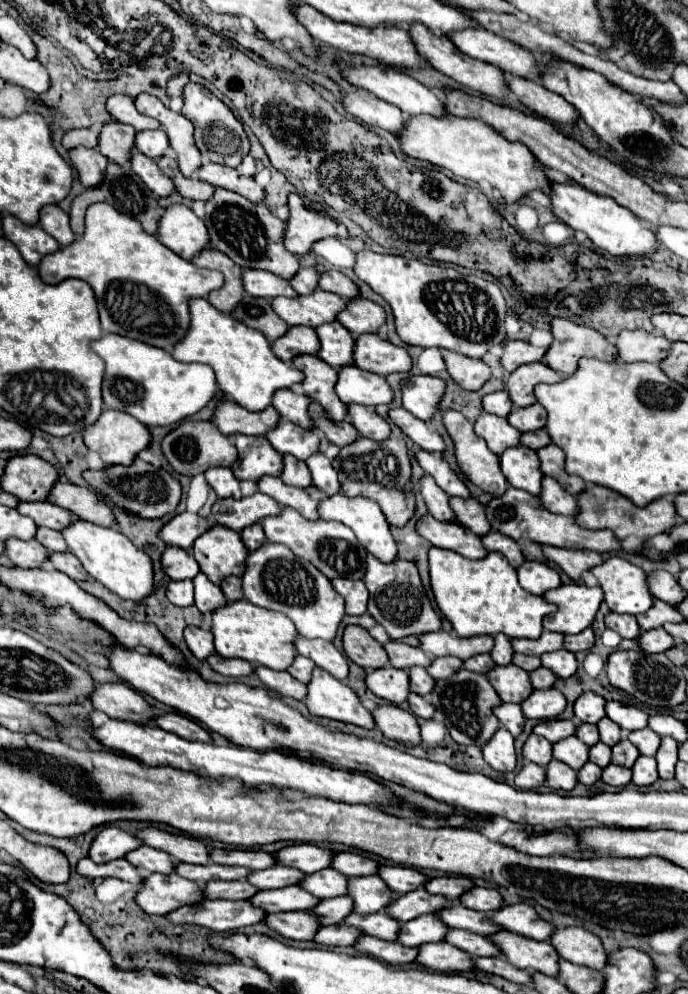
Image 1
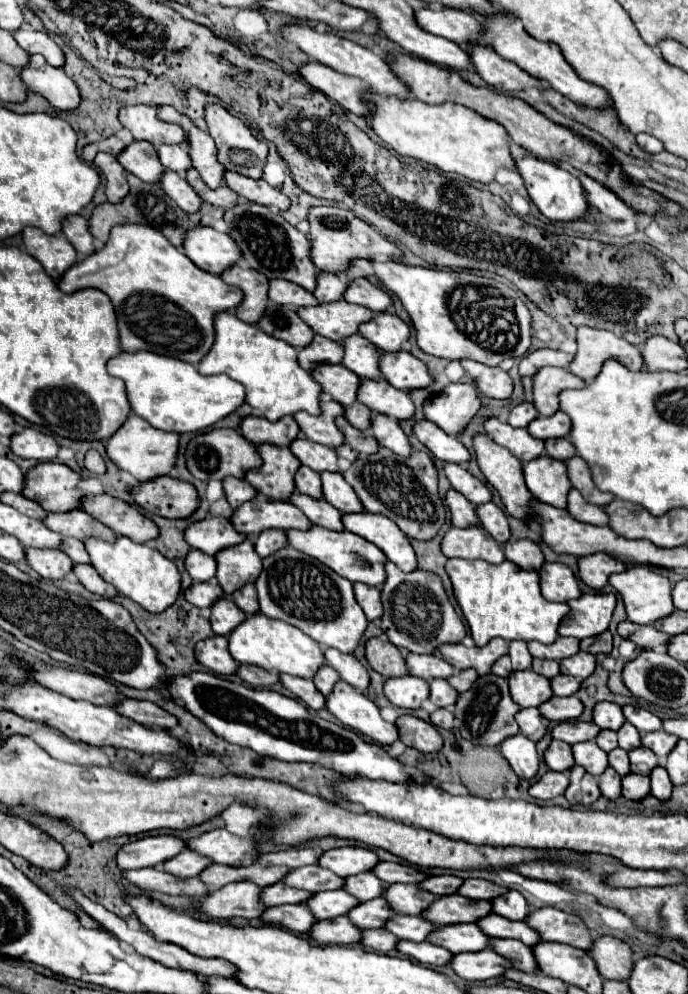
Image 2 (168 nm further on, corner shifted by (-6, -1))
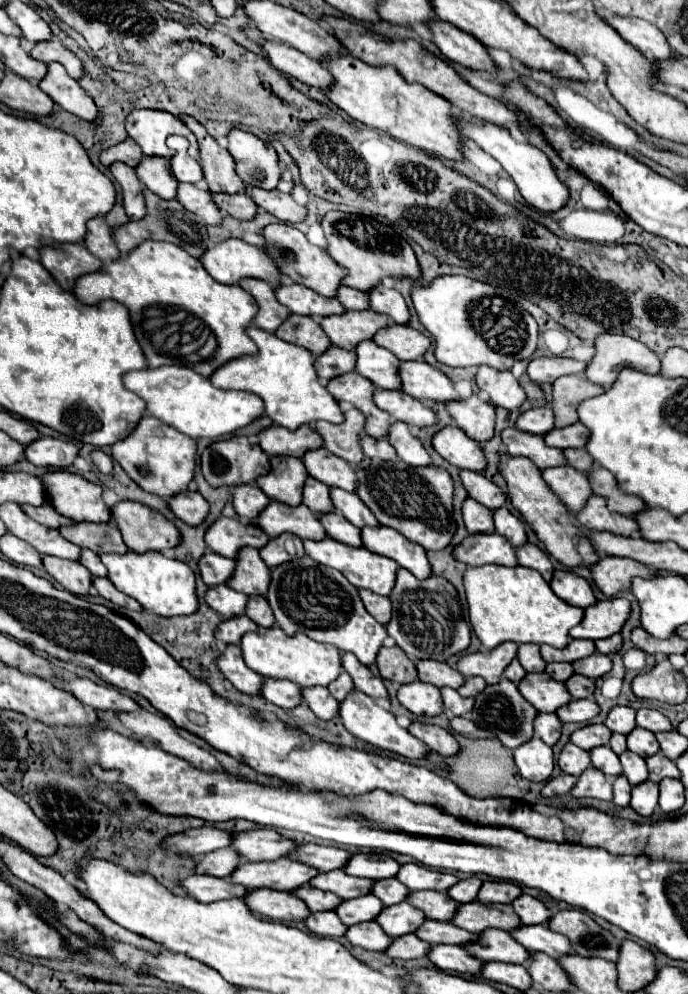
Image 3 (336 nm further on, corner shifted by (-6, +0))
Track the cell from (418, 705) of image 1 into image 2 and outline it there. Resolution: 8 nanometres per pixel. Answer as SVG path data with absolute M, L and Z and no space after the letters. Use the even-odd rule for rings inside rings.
M437 708L433 714L431 714L431 722L435 726L441 726L441 728L447 728L451 730L453 728L453 712L445 710L445 708Z

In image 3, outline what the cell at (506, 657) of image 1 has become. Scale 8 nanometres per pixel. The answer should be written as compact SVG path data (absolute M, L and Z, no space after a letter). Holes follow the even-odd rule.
M523 643L519 645L519 655L517 655L519 663L525 667L527 673L539 673L545 671L545 661L539 655L539 647L535 643Z

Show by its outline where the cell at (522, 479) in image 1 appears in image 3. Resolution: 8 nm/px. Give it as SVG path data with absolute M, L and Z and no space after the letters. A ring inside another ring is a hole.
M571 465L563 467L551 467L541 471L545 483L561 497L561 501L567 505L571 513L579 513L581 507L585 507L585 501L593 491L589 489L589 477Z

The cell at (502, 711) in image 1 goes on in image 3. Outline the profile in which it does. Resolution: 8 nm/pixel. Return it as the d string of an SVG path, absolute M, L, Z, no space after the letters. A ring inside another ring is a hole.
M539 713L535 719L535 735L553 747L561 737L561 719L555 713Z

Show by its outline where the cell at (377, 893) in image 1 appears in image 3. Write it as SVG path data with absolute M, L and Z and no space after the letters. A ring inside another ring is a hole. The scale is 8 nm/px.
M437 891L411 893L407 901L413 907L421 909L433 921L451 921L453 919L453 909L457 909L457 905L459 905L447 893L437 893Z

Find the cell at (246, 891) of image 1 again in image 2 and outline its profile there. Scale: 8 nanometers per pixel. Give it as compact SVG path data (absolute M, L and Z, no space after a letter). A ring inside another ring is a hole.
M277 882L273 886L265 886L261 892L261 904L265 906L281 906L281 904L301 904L307 900L311 892L297 890L291 886L285 886L283 882Z

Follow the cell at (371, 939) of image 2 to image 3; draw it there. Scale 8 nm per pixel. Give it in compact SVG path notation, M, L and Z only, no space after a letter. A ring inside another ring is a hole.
M403 935L393 939L393 945L387 949L389 957L397 957L397 959L421 959L429 953L429 943L421 941L419 937L411 935Z

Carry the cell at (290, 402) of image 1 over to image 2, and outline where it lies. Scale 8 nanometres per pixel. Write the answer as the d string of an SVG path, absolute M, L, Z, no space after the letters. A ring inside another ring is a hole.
M321 400L319 416L297 412L297 414L293 414L293 418L301 426L301 432L305 438L325 444L329 448L335 448L335 446L343 444L343 434L335 426L335 416L339 416L339 414L343 414L343 406L339 402Z

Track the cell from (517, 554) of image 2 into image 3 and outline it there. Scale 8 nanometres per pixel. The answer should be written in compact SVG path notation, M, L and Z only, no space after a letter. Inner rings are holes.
M527 543L527 545L519 547L517 549L517 559L519 559L519 565L535 569L535 571L539 571L543 575L545 581L551 581L553 571L555 571L553 563L551 563L551 559L537 545Z

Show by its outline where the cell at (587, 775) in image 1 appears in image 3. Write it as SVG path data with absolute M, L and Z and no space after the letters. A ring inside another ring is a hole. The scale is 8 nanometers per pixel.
M619 775L615 781L613 781L613 803L617 805L617 807L627 807L629 805L629 799L631 799L631 785L629 785L629 781L623 777L623 775Z

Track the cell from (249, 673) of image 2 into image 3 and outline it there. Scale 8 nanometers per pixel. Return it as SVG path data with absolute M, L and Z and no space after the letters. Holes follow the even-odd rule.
M265 679L261 693L267 701L271 701L273 705L283 707L283 709L293 709L293 707L303 703L303 695L301 695L299 685L295 685L291 681Z

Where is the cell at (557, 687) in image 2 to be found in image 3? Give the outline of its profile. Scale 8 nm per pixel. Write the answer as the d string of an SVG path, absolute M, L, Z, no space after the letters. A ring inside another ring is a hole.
M573 675L565 685L567 685L569 693L571 693L575 699L591 697L593 691L595 691L595 681L589 679L589 677L583 677L583 675Z

